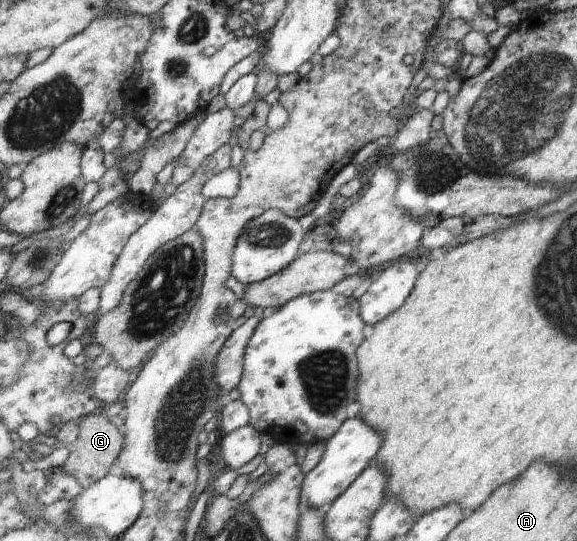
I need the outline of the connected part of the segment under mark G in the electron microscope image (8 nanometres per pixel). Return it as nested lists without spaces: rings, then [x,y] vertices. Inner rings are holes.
[[[102,411],[86,416],[79,421],[79,425],[79,438],[67,447],[70,454],[62,468],[71,473],[82,487],[91,487],[109,476],[109,468],[113,467],[123,451],[125,437],[123,431],[117,427],[117,421],[107,418]]]

